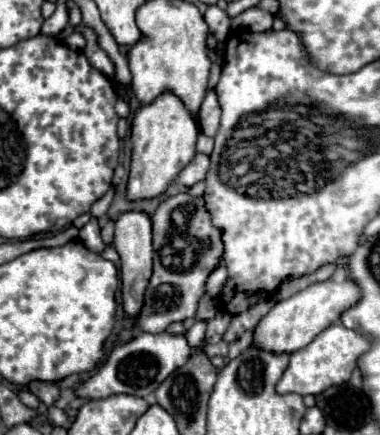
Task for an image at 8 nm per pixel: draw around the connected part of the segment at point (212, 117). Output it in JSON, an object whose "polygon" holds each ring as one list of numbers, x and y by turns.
{"polygon":[[210,91,206,95,206,99,202,101,202,107,198,113,198,125,200,125,200,131,204,135,214,137,218,131,218,123,220,123,220,105,218,105,216,93]]}

